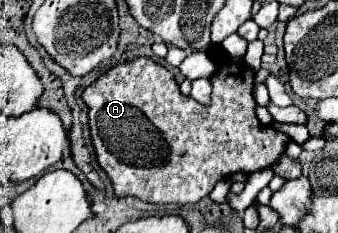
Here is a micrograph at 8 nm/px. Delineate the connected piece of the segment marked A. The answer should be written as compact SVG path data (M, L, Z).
M147 56L117 64L109 72L99 76L91 86L87 86L81 98L89 108L91 142L99 166L111 178L115 194L135 196L153 204L189 204L199 202L203 196L209 196L219 180L225 180L235 172L251 174L273 166L285 152L289 136L257 120L255 100L251 92L251 74L253 70L245 62L229 62L221 66L211 76L213 94L209 106L201 106L193 98L183 96L173 74Z

